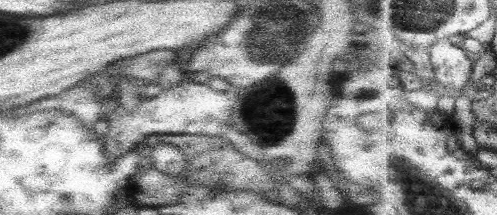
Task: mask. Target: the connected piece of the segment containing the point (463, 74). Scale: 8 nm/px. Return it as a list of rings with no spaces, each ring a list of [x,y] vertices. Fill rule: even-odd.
[[[448,38],[445,40],[436,41],[435,44],[429,49],[431,55],[431,62],[435,71],[436,79],[448,88],[460,90],[466,85],[466,81],[472,75],[472,66],[474,59],[467,53],[461,46],[452,45]]]

